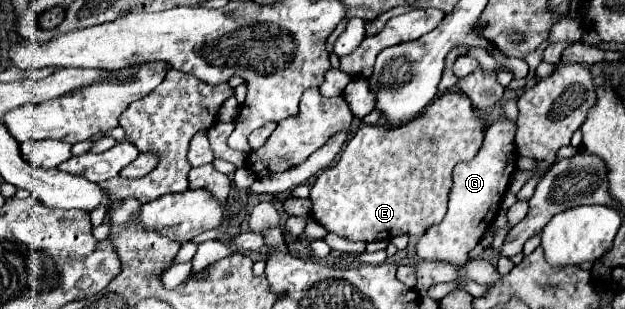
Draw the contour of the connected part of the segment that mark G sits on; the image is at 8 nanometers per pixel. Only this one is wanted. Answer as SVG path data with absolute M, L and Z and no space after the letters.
M501 121L491 123L485 131L483 145L479 153L465 163L457 163L453 171L453 187L449 193L449 211L445 219L437 225L431 225L425 235L417 243L417 255L425 261L443 261L451 263L455 267L463 267L469 261L469 251L477 245L483 231L491 225L491 221L485 221L489 213L497 213L499 201L507 191L507 183L511 179L511 173L515 171L517 151L515 151L515 123Z

